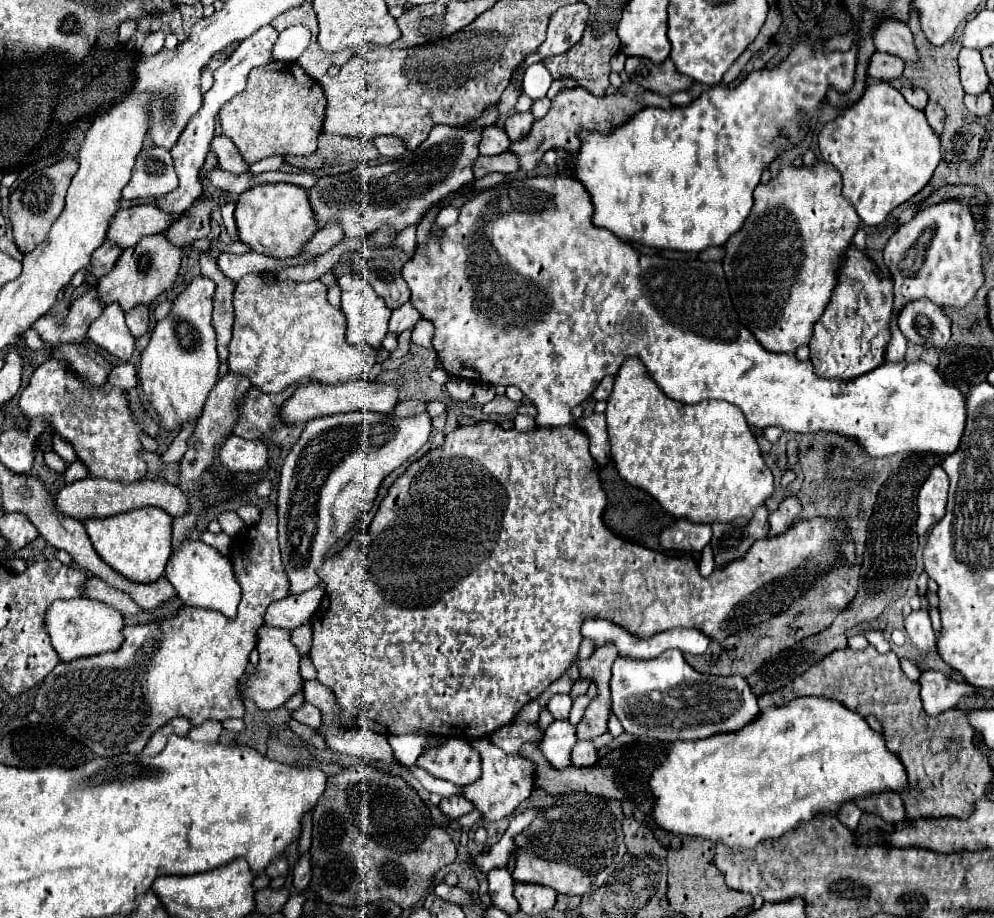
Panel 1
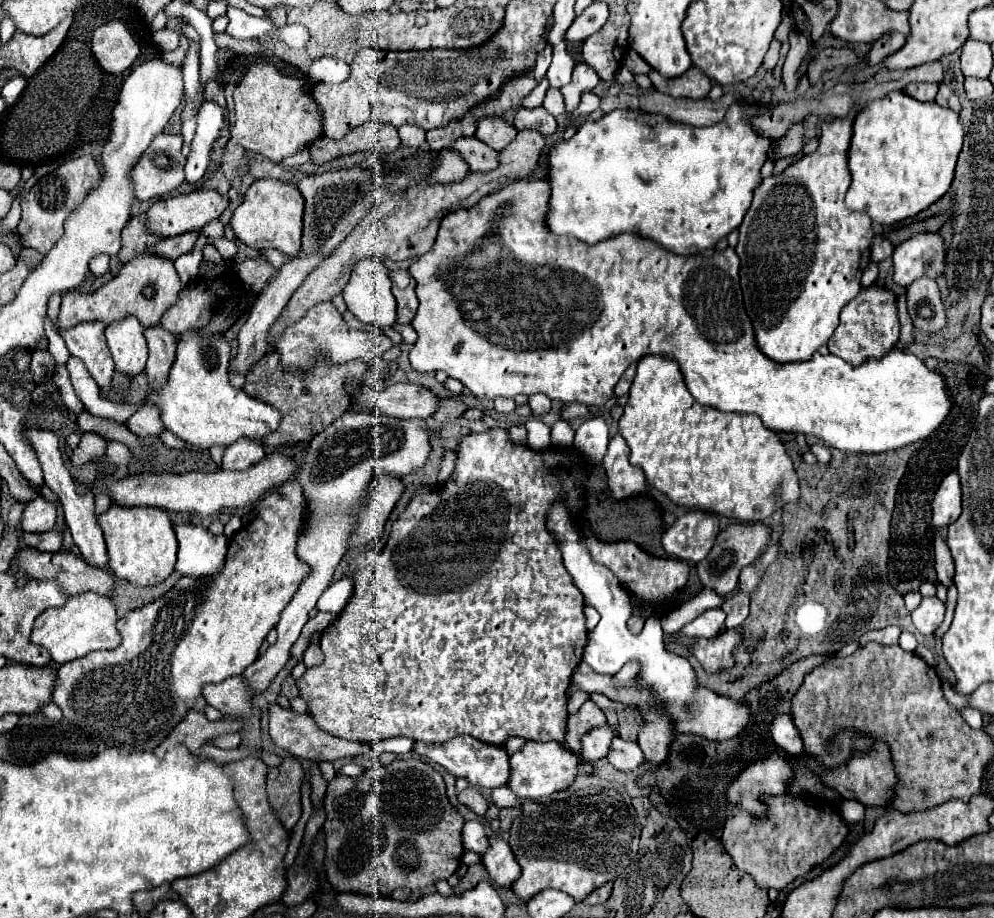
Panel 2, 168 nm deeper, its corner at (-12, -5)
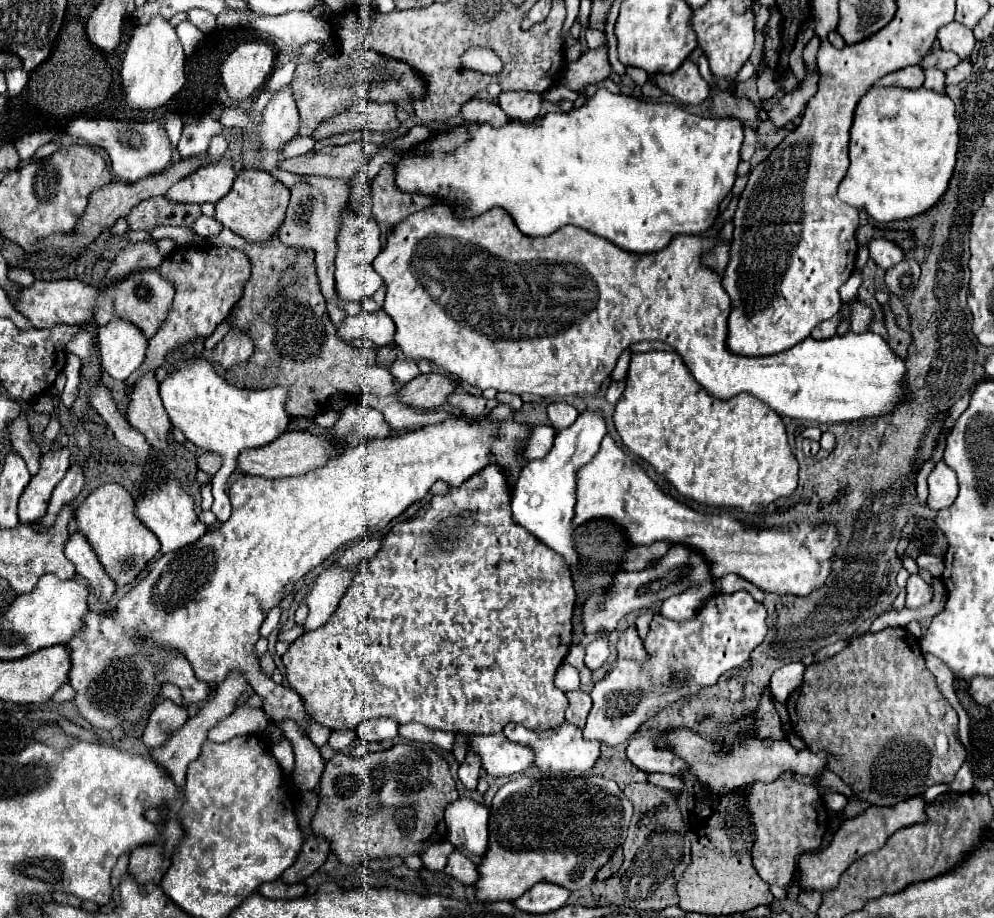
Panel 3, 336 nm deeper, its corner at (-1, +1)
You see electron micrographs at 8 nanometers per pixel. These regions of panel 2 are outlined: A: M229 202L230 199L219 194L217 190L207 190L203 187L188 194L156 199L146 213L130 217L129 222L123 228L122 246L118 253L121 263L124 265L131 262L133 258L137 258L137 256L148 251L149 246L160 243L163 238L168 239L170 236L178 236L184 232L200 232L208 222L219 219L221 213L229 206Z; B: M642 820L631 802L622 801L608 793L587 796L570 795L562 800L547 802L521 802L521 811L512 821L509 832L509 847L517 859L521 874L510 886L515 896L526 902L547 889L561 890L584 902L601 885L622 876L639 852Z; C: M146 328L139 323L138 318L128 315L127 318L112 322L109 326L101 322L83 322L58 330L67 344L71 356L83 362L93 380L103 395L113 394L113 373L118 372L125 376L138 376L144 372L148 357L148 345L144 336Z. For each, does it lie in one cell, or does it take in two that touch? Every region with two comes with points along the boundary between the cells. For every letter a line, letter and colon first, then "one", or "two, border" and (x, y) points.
A: two, border (146, 213), (146, 228), (162, 238)
B: one
C: two, border (106, 326), (103, 335), (116, 371)

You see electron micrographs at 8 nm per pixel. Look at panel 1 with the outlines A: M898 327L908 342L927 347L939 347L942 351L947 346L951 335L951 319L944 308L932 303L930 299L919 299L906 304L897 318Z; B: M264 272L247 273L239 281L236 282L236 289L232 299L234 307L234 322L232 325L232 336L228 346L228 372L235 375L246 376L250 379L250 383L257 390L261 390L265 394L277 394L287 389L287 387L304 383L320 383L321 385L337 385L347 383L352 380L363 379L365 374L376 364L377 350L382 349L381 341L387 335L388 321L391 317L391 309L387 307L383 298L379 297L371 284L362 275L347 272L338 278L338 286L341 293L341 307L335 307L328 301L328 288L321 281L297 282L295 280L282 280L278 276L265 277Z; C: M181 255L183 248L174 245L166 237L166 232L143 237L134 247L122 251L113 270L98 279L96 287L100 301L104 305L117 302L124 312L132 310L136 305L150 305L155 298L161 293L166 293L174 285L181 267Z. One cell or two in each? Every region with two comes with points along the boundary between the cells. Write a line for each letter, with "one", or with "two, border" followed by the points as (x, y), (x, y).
A: one
B: two, border (340, 308), (345, 318), (345, 339), (352, 345), (365, 342), (376, 350)
C: one

